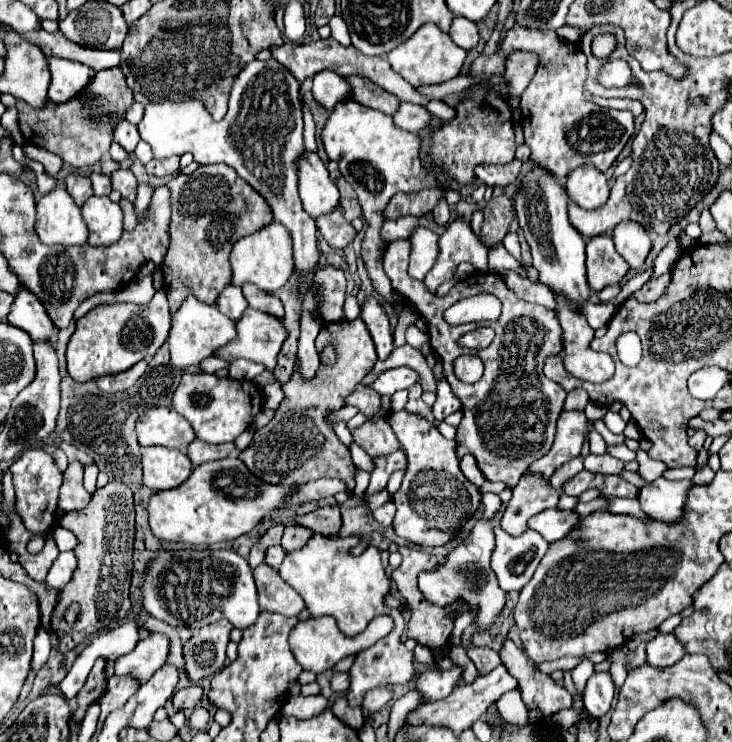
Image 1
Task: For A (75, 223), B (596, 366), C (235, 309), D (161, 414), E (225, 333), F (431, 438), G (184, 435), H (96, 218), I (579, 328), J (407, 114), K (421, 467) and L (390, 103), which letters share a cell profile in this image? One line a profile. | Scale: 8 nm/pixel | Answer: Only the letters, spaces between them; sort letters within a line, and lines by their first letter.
A
B I
C
D G
E
F K
H
J
L

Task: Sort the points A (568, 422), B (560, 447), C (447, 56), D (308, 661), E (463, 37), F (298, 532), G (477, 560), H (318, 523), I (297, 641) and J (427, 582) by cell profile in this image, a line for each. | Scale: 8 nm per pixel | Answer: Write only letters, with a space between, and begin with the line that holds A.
A B
C
D I
E
F
G J
H

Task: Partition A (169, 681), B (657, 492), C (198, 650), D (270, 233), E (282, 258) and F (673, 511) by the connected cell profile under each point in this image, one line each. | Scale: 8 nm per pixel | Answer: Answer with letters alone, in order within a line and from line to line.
A
B F
C
D E

